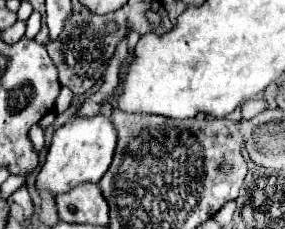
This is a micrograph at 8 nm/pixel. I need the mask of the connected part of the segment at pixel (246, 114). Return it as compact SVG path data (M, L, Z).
M262 97L260 99L250 99L242 107L242 119L252 119L254 115L262 113L264 109L268 109L268 101L266 99L262 99Z

